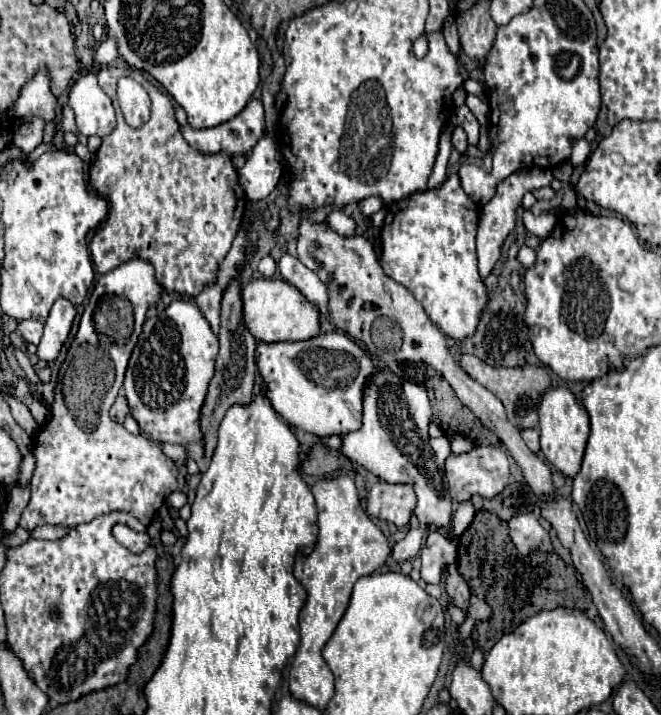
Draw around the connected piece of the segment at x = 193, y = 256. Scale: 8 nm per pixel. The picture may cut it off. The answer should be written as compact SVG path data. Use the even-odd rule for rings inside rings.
M103 66L97 74L97 80L99 80L99 86L105 90L105 94L113 100L113 106L117 112L117 128L109 136L103 136L103 142L93 158L91 172L89 172L89 186L97 196L105 198L109 204L107 218L105 222L101 222L99 230L95 232L89 244L93 266L99 274L105 274L131 258L141 258L155 266L157 280L161 282L167 294L177 292L177 294L195 298L205 284L213 282L217 266L221 264L221 258L225 258L225 254L229 252L229 246L245 214L247 198L243 188L239 186L237 170L233 170L231 158L225 152L203 156L183 140L179 124L173 114L173 102L169 94L153 86L141 70ZM121 76L135 78L151 96L151 118L137 130L125 124L123 114L117 106L115 88Z

